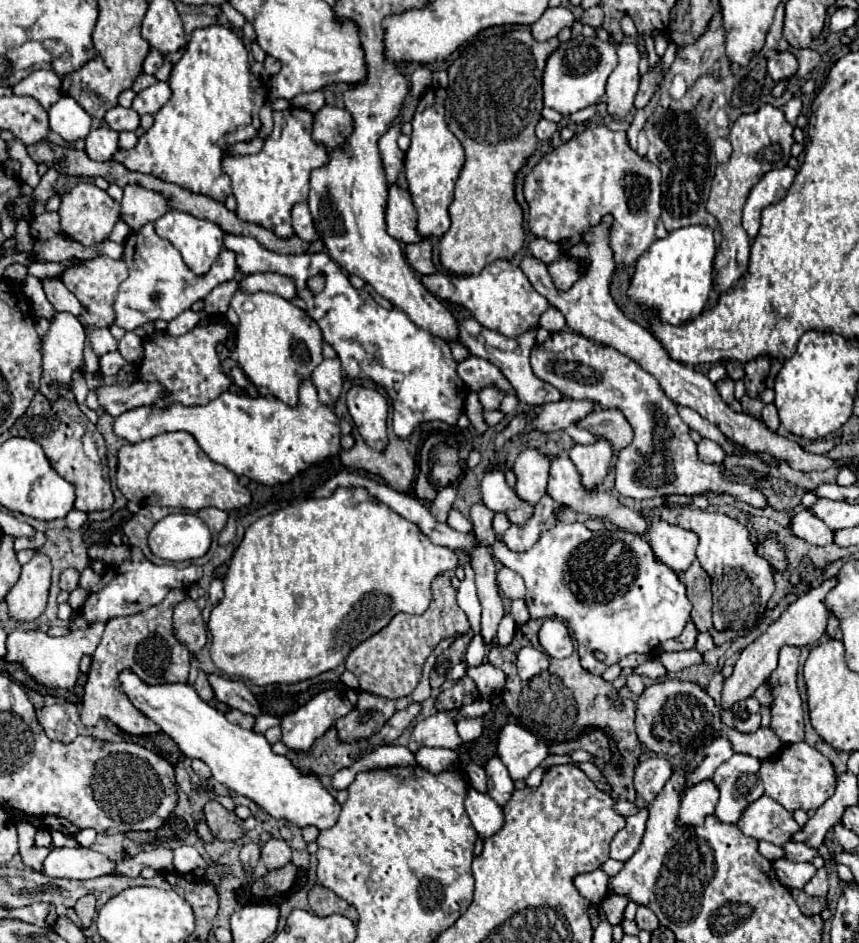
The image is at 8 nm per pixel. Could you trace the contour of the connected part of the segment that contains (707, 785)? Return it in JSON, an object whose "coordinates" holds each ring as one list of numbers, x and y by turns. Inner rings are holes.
{"coordinates":[[705,779,705,783,697,783,697,787,689,787,685,791,679,811,679,823,701,825,703,819,715,811,715,805,717,805,717,787,713,787,711,779]]}

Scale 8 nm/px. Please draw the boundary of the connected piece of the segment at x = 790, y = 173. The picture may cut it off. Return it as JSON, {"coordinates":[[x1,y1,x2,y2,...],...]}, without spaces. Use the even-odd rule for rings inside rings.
{"coordinates":[[791,167,773,169,765,173,761,181,751,189,743,207,743,229,749,233,751,239,755,239,759,233,761,211,769,205,779,203,787,195,793,179,795,179,795,171]]}

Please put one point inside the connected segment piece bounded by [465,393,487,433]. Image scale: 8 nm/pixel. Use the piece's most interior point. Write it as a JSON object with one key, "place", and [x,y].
{"place":[473,408]}

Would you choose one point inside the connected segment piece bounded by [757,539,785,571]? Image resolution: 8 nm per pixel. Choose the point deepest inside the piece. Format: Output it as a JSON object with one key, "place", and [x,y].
{"place":[770,550]}

